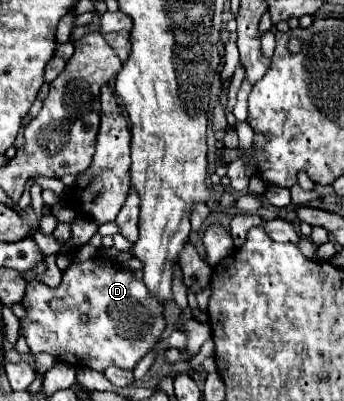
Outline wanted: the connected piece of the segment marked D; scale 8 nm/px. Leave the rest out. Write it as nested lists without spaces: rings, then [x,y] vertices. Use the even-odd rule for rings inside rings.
[[[91,257],[87,261],[73,263],[63,273],[61,285],[55,289],[31,281],[27,285],[23,307],[27,313],[19,319],[21,333],[25,335],[33,355],[45,351],[61,363],[69,363],[73,367],[83,365],[99,373],[109,365],[133,369],[155,347],[165,329],[161,303],[149,295],[143,281],[135,279],[133,271],[109,257]],[[55,297],[63,299],[63,311],[51,309],[51,301]],[[81,315],[87,315],[89,322],[82,323]]]

